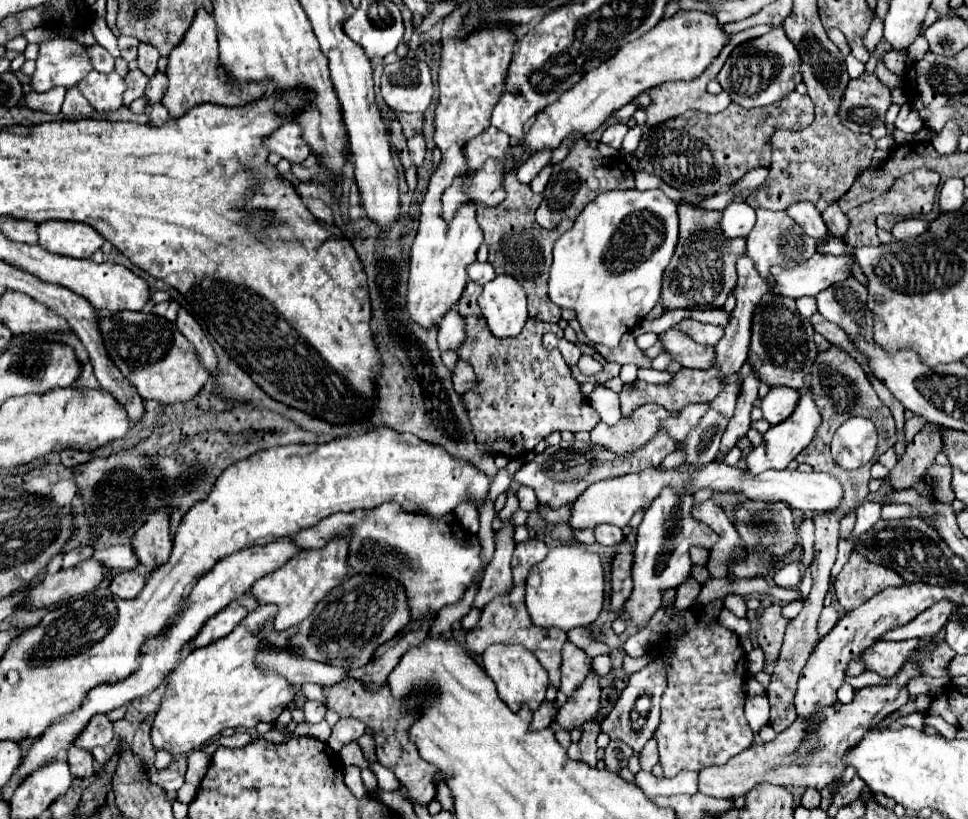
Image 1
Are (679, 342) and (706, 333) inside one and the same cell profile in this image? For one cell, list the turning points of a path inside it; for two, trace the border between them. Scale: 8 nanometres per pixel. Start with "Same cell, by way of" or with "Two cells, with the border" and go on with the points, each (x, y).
Two cells, with the border (673, 329), (680, 330), (680, 332), (688, 333), (688, 336), (691, 336), (692, 340), (699, 341), (700, 344), (712, 345), (713, 347), (715, 347)

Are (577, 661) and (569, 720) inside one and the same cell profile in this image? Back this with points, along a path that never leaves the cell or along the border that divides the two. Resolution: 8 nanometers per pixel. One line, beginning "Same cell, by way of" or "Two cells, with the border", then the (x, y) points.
Two cells, with the border (569, 697), (584, 681), (591, 668)

